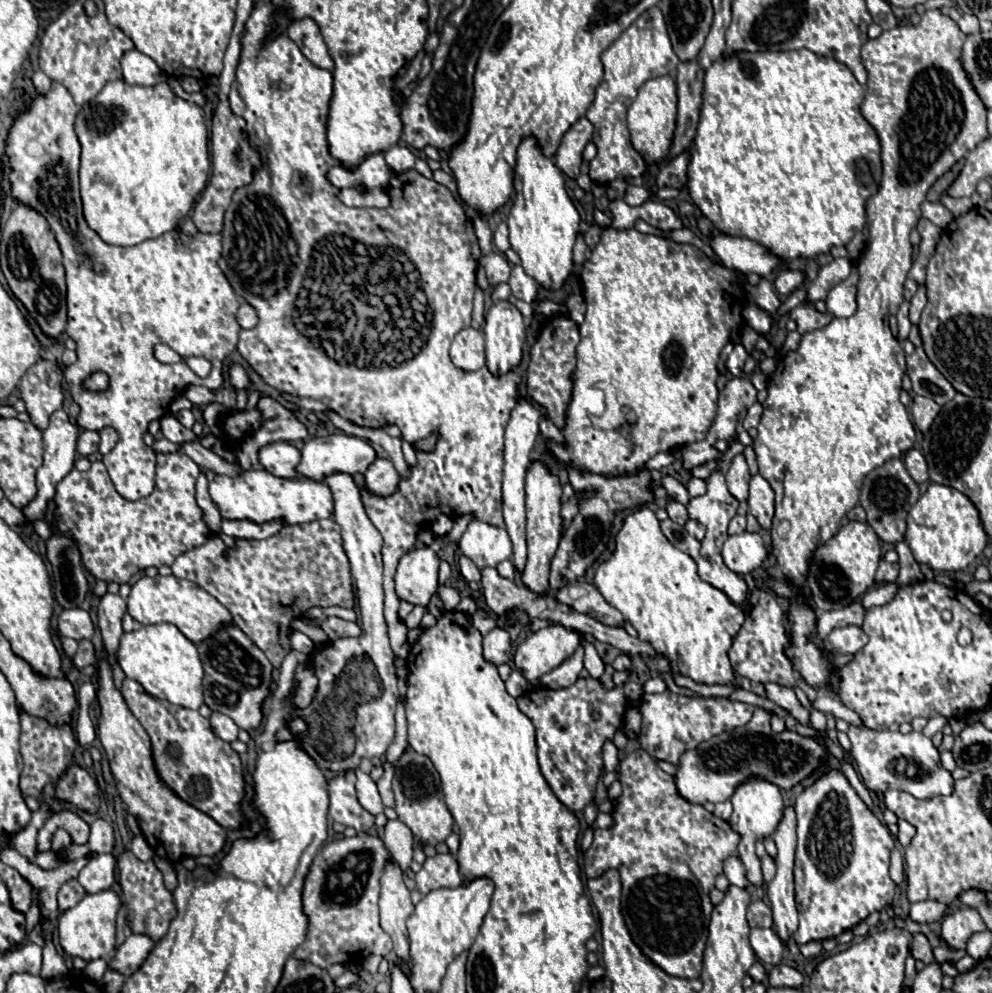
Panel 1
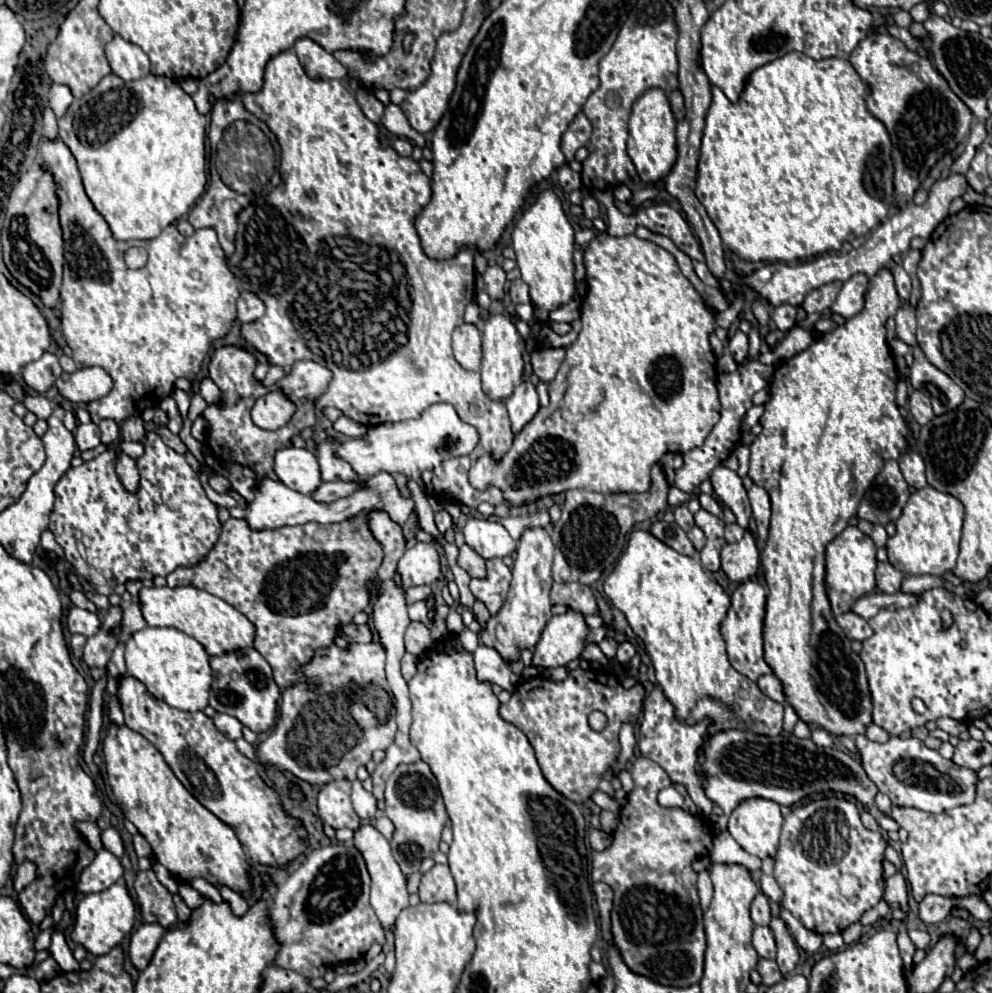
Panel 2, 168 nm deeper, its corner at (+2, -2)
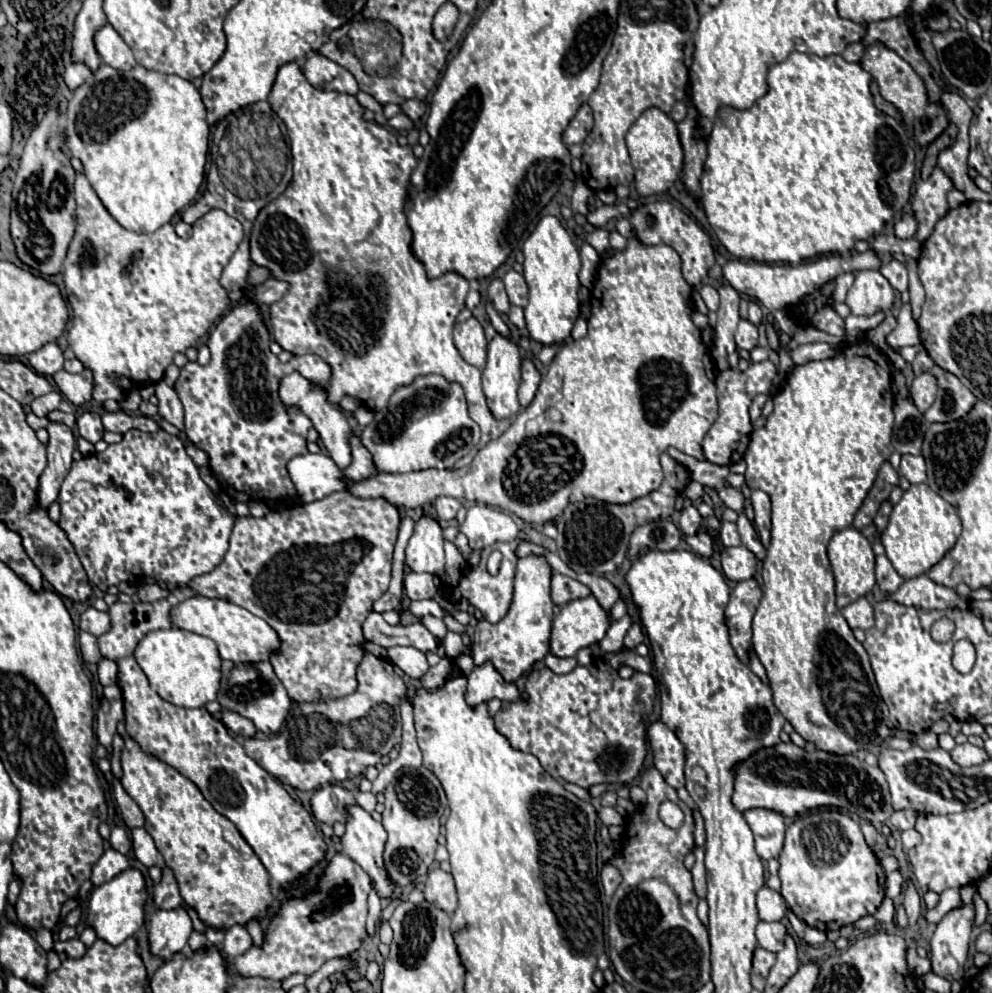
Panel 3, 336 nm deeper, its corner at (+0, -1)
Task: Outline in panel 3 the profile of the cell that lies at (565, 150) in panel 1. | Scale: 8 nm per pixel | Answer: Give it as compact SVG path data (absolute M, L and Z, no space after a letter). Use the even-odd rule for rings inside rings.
M582 104L578 114L570 120L566 132L564 132L564 144L572 146L572 144L582 144L586 140L586 136L590 134L594 126L594 118L592 118L592 110L588 104Z

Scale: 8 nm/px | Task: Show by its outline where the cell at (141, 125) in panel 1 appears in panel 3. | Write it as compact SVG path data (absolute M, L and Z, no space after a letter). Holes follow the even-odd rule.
M102 64L90 82L74 90L66 108L66 146L82 162L88 182L106 210L130 232L156 232L194 200L204 182L209 135L206 110L194 84L142 66L118 74L118 70Z

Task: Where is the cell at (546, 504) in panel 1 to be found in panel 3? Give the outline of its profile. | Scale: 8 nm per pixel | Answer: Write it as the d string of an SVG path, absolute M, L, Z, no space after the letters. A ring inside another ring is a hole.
M530 554L530 556L518 560L516 576L514 576L514 598L512 598L508 614L500 622L496 622L496 624L480 620L478 626L476 626L474 640L472 640L472 658L474 658L474 664L484 664L486 660L490 660L490 662L494 662L496 670L502 674L504 680L514 682L522 672L530 670L536 662L544 660L544 656L548 654L548 646L550 646L552 608L554 608L554 602L550 598L550 578L552 578L552 568L550 568L550 564L548 564L548 560L544 556Z

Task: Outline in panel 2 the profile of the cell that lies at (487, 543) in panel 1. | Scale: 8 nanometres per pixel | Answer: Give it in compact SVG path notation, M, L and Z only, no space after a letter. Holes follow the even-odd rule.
M470 517L464 525L464 537L466 543L484 559L492 557L506 557L512 555L516 549L516 541L510 537L510 533L496 521L488 519L476 519Z

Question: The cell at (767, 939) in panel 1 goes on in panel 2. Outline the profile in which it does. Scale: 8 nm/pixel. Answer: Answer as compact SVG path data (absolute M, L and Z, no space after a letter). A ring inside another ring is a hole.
M754 927L752 945L760 957L766 957L766 959L776 957L776 943L774 943L774 933L770 927Z

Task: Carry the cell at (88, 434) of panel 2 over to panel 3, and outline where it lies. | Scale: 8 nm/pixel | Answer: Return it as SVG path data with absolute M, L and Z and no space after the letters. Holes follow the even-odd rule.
M84 412L80 418L78 418L78 432L84 440L96 444L98 440L102 440L102 434L104 434L104 428L102 428L102 422L100 422L100 414L94 414L94 412Z

